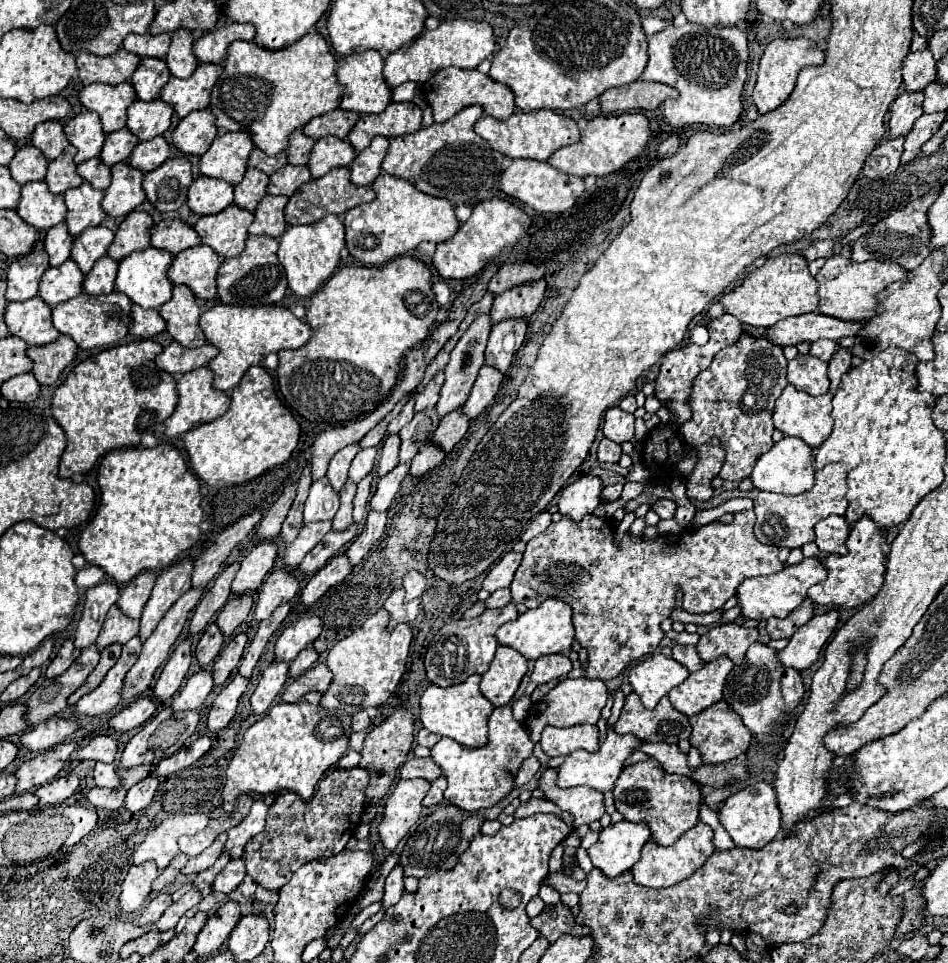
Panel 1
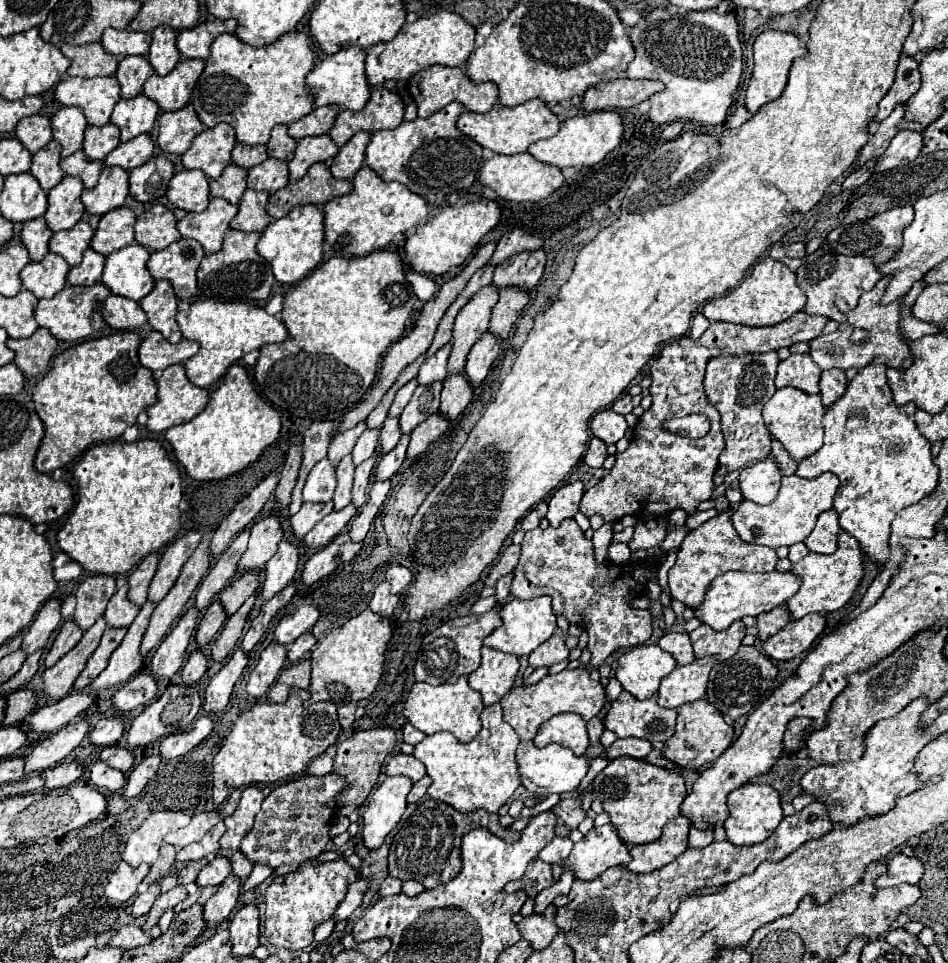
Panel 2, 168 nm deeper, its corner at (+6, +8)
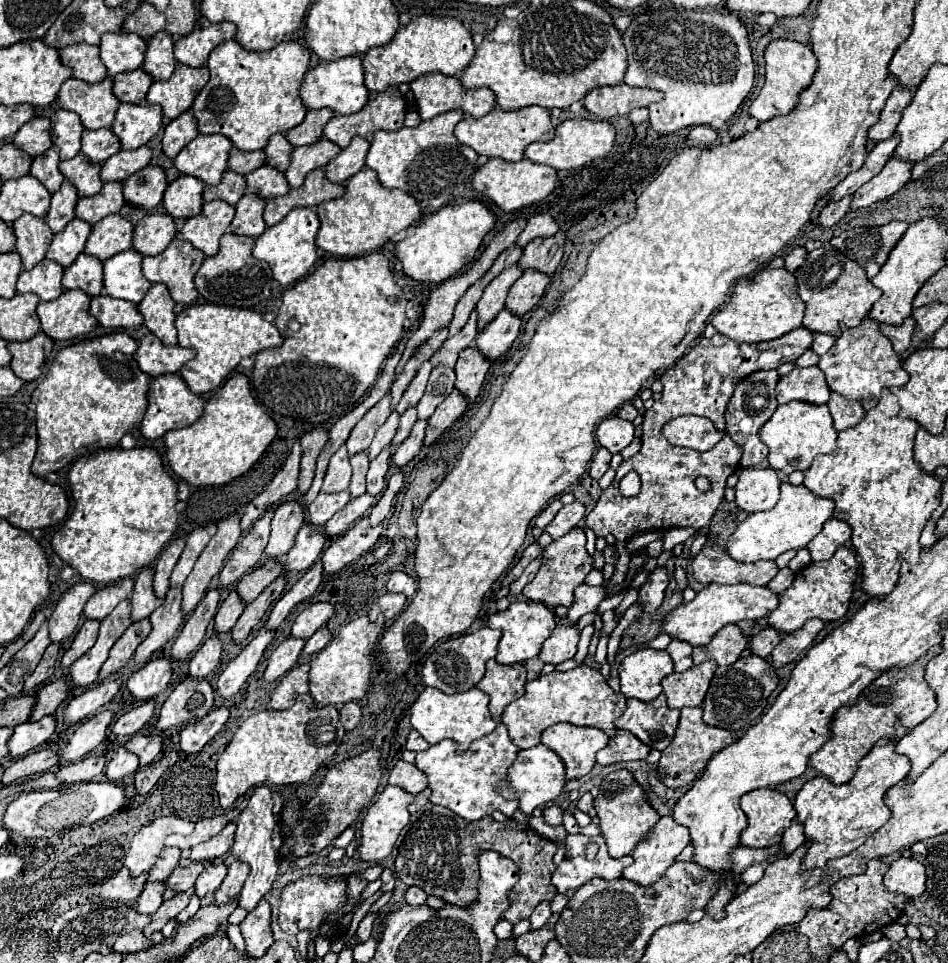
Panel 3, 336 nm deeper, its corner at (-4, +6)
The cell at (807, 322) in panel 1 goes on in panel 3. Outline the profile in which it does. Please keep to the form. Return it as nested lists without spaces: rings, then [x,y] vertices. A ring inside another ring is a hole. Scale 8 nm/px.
[[[805,326],[795,328],[793,332],[777,340],[769,340],[761,344],[735,342],[723,334],[715,334],[713,338],[701,338],[691,348],[689,354],[685,354],[681,360],[675,362],[675,366],[665,370],[665,374],[661,376],[663,396],[643,416],[643,436],[641,436],[639,454],[621,462],[613,484],[601,492],[593,512],[589,512],[585,518],[585,526],[593,528],[595,534],[599,536],[613,534],[617,538],[619,562],[615,566],[615,574],[609,584],[611,592],[621,590],[621,582],[625,580],[625,574],[627,574],[627,566],[631,558],[631,554],[623,546],[627,538],[631,538],[633,534],[641,530],[667,530],[673,526],[693,526],[693,528],[709,526],[717,506],[723,500],[727,478],[739,468],[741,448],[731,440],[729,434],[725,434],[721,442],[709,452],[697,452],[691,448],[671,446],[661,434],[663,424],[677,416],[697,414],[697,416],[707,416],[709,420],[713,420],[713,424],[719,430],[725,430],[723,412],[727,408],[729,396],[733,394],[733,382],[745,378],[749,372],[771,370],[771,368],[779,368],[785,362],[795,362],[805,350],[811,348],[813,336],[815,332],[809,332]],[[629,470],[637,470],[643,480],[643,488],[639,496],[633,496],[633,498],[627,498],[619,492],[619,480]],[[697,476],[709,478],[711,482],[709,492],[697,490],[695,486]]]

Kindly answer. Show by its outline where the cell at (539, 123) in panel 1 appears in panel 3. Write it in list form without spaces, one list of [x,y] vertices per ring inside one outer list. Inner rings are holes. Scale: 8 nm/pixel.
[[[527,106],[527,108],[521,108],[521,110],[513,110],[513,112],[495,108],[479,120],[475,120],[471,116],[465,116],[455,126],[455,136],[459,138],[459,142],[471,146],[477,154],[497,156],[497,158],[517,162],[517,160],[523,160],[525,148],[531,142],[549,142],[549,140],[553,140],[555,126],[551,122],[549,110],[541,108],[541,106]]]

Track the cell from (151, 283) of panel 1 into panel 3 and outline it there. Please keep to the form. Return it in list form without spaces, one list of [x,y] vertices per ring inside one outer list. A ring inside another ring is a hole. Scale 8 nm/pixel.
[[[125,250],[105,260],[105,294],[139,304],[151,288],[151,282],[141,272],[141,262],[143,256],[137,250]]]

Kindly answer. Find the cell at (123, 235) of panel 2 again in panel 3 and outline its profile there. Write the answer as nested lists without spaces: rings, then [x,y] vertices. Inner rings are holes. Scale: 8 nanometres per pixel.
[[[111,214],[93,226],[87,240],[85,254],[93,254],[101,260],[111,258],[123,250],[133,248],[133,224],[121,214]]]

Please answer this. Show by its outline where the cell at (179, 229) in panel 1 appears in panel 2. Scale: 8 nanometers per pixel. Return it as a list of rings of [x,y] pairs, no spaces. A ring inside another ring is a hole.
[[[155,204],[135,222],[135,242],[147,250],[163,250],[179,238],[181,234],[177,230],[177,220],[167,206]]]

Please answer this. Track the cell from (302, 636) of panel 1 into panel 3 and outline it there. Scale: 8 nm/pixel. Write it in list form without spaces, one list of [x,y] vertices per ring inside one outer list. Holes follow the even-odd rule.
[[[317,602],[317,604],[311,604],[307,606],[299,616],[297,620],[293,622],[293,628],[291,628],[291,636],[293,638],[311,638],[323,624],[327,624],[327,620],[331,618],[333,614],[333,606],[327,604],[327,602]]]

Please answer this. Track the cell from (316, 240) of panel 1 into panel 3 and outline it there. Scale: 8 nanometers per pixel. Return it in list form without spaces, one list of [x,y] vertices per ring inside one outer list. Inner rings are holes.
[[[295,208],[291,210],[279,224],[269,226],[255,242],[253,248],[253,256],[259,260],[265,260],[271,270],[273,270],[273,278],[281,284],[281,286],[291,286],[295,282],[299,282],[301,278],[305,278],[315,262],[317,262],[317,238],[319,232],[319,216],[315,210],[311,208]]]

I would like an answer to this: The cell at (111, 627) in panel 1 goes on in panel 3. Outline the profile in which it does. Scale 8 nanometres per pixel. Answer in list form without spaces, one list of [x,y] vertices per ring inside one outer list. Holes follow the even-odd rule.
[[[145,568],[139,572],[139,576],[135,578],[135,588],[133,588],[133,596],[131,596],[131,620],[139,622],[143,618],[149,618],[151,612],[161,604],[161,600],[157,600],[153,596],[153,570]]]

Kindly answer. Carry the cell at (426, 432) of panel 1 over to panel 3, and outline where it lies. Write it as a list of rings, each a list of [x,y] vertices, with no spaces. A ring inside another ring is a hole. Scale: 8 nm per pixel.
[[[445,366],[433,368],[425,396],[417,404],[417,418],[419,420],[429,420],[433,416],[435,408],[451,394],[453,382],[455,382],[453,368],[445,368]]]

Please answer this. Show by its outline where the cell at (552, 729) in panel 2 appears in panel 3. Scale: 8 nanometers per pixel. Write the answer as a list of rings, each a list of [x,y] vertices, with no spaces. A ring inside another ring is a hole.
[[[555,724],[543,732],[541,742],[557,752],[565,762],[569,780],[589,774],[595,764],[597,750],[607,746],[609,736],[595,726],[575,726],[575,724]]]

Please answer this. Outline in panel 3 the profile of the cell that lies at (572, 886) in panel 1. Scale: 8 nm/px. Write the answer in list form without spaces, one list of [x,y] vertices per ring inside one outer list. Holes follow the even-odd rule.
[[[429,806],[407,830],[399,854],[395,860],[395,874],[407,886],[419,886],[427,894],[439,896],[449,904],[467,906],[469,900],[477,894],[477,876],[479,864],[477,856],[481,850],[497,850],[503,856],[515,860],[519,868],[519,882],[513,886],[511,892],[511,918],[505,912],[505,920],[515,924],[523,918],[529,918],[531,912],[539,902],[551,902],[557,894],[557,888],[551,884],[551,876],[555,872],[553,856],[557,852],[557,844],[539,836],[529,824],[507,820],[497,822],[491,816],[485,820],[467,822],[449,808],[443,806]]]

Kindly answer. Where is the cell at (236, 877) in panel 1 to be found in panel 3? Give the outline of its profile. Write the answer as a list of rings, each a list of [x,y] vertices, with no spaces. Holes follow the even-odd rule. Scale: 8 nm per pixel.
[[[225,864],[207,866],[207,868],[199,874],[199,878],[197,878],[197,882],[195,882],[195,894],[197,894],[199,898],[203,898],[203,896],[207,896],[207,894],[213,894],[213,892],[221,886],[225,874],[227,874],[227,866],[225,866]]]

